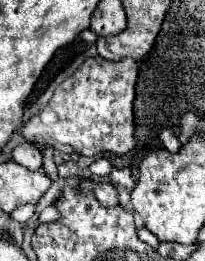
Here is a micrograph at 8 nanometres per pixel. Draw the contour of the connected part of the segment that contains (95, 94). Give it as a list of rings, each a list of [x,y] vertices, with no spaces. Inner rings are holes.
[[[90,57],[82,67],[68,77],[54,93],[50,103],[34,115],[24,127],[22,135],[32,143],[48,143],[62,153],[78,153],[94,157],[98,153],[128,153],[134,147],[134,85],[138,77],[136,61],[106,61]]]

